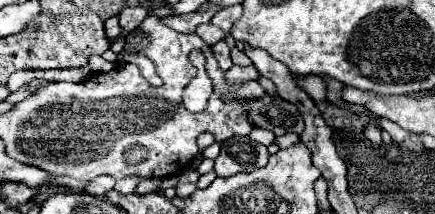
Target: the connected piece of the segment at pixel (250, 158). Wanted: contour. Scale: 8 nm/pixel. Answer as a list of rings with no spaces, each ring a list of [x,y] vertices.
[[[235,137],[221,143],[221,153],[215,159],[215,173],[219,177],[231,177],[235,173],[253,171],[267,163],[267,147],[251,143],[247,137]]]

